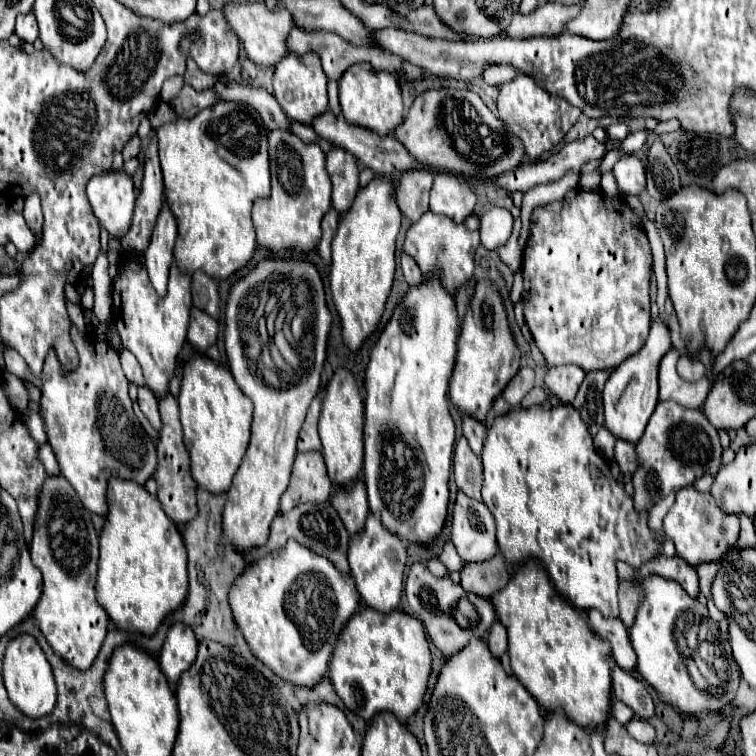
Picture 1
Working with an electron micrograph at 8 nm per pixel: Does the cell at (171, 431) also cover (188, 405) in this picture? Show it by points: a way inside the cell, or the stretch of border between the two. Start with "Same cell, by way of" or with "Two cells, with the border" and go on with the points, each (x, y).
Two cells, with the border (176, 398), (179, 404), (180, 422), (184, 431), (184, 442), (187, 451), (190, 455), (190, 470), (193, 479), (197, 482), (198, 487)

